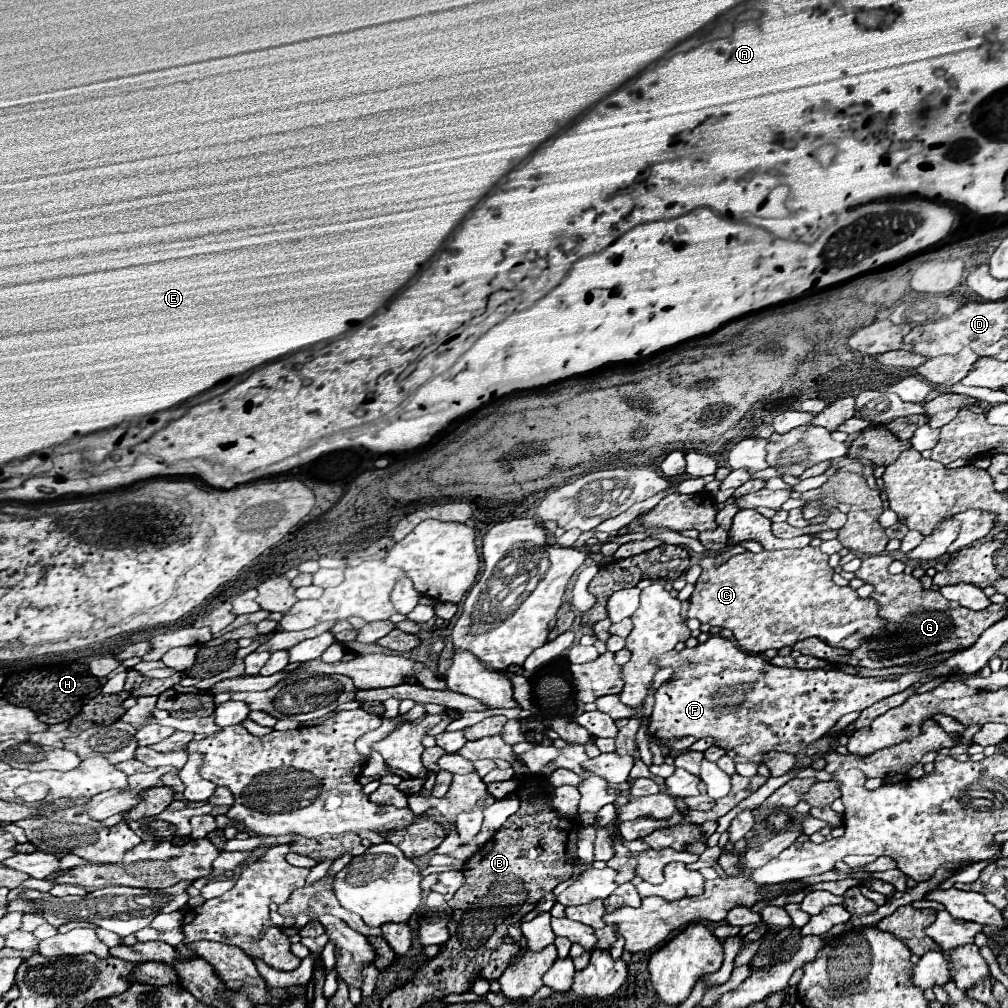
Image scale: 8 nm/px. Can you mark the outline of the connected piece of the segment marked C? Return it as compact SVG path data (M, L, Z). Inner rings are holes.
M805 546L805 548L799 548L799 550L763 550L761 554L753 554L753 552L745 550L745 552L735 554L733 558L729 558L723 566L713 566L713 556L705 556L705 558L701 560L703 574L699 576L699 580L697 580L697 584L695 584L695 590L693 590L691 598L689 598L689 612L687 612L687 616L689 616L689 618L697 618L701 624L719 626L719 628L729 628L729 630L733 632L737 644L739 644L743 650L753 652L753 654L761 654L761 652L765 652L765 650L769 650L769 648L779 650L779 648L783 648L783 646L793 646L795 642L805 640L805 638L809 638L809 636L815 636L815 638L827 642L829 646L839 646L839 648L845 648L845 650L857 650L861 644L871 642L871 638L879 638L879 634L887 634L887 632L885 632L887 620L879 616L879 608L881 608L879 602L875 602L873 598L859 598L857 592L855 592L851 586L845 586L845 588L837 586L832 580L833 568L827 564L827 560L829 560L829 556L823 554L823 552L821 552L819 548L815 548L815 546Z

